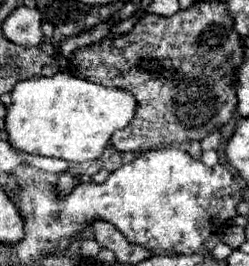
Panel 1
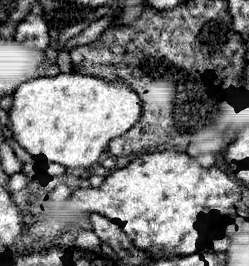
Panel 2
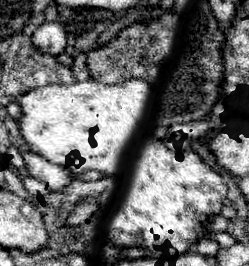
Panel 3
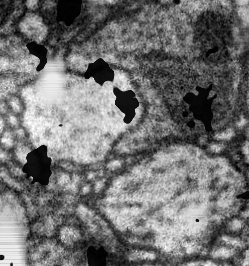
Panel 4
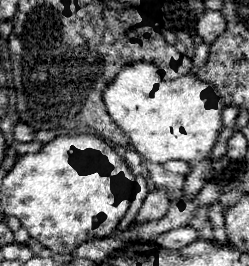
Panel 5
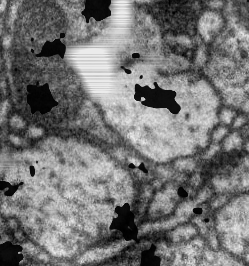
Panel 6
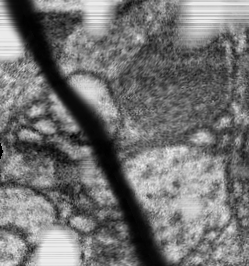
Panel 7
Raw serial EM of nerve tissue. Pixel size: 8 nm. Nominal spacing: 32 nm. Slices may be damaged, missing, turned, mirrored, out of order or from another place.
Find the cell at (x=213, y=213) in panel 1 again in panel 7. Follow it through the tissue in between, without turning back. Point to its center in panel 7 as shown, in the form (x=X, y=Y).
(x=158, y=203)

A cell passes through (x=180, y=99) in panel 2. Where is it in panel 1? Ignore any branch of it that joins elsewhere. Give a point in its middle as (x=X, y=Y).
(x=182, y=67)

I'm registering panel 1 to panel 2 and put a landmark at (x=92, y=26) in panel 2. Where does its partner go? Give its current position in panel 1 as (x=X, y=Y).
(x=94, y=26)

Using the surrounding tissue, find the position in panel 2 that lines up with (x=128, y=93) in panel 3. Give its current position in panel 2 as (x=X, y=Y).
(x=109, y=86)

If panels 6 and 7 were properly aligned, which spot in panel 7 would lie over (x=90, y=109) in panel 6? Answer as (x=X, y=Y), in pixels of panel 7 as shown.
(x=126, y=126)

